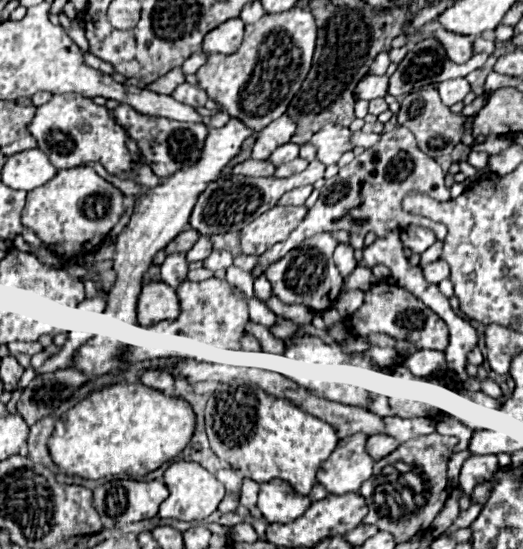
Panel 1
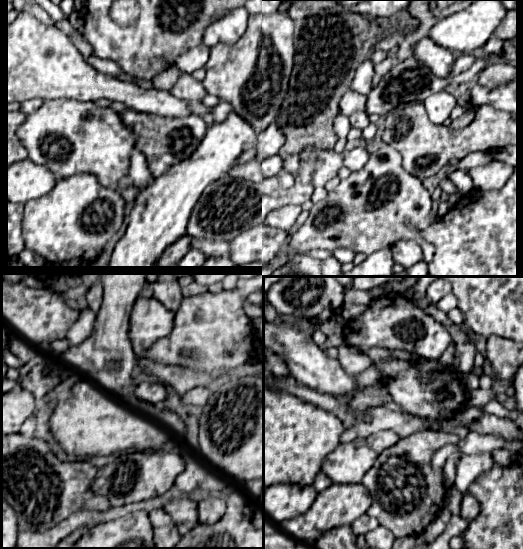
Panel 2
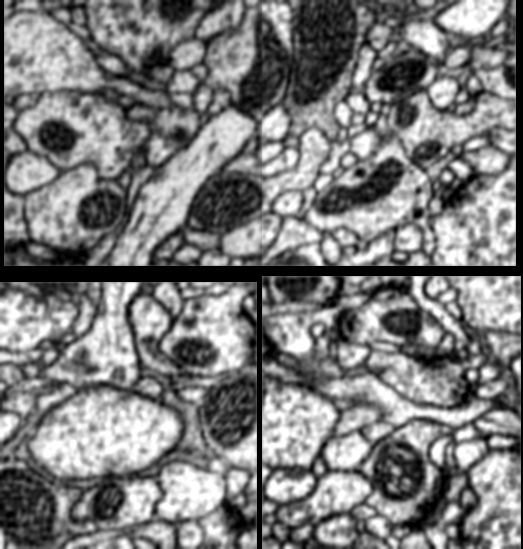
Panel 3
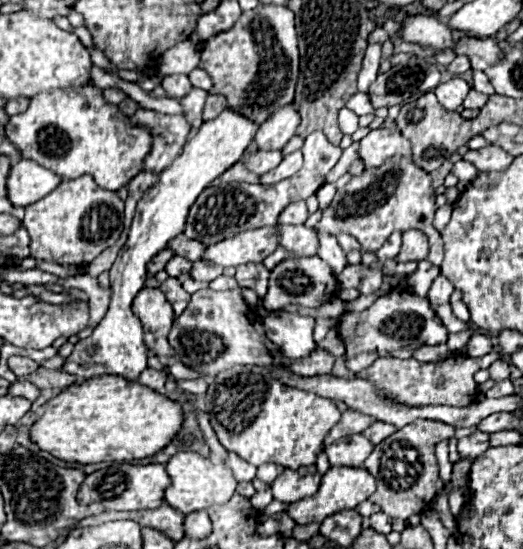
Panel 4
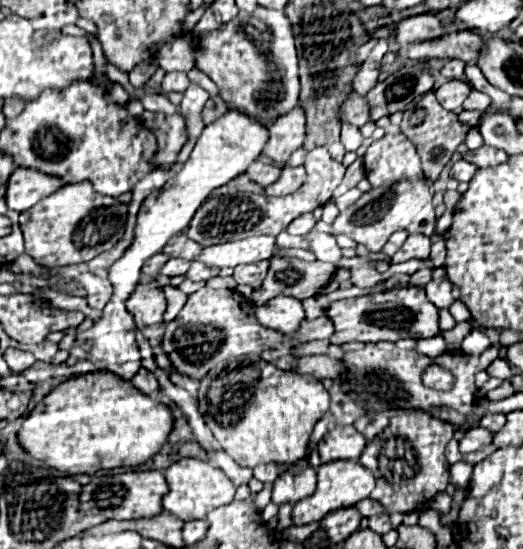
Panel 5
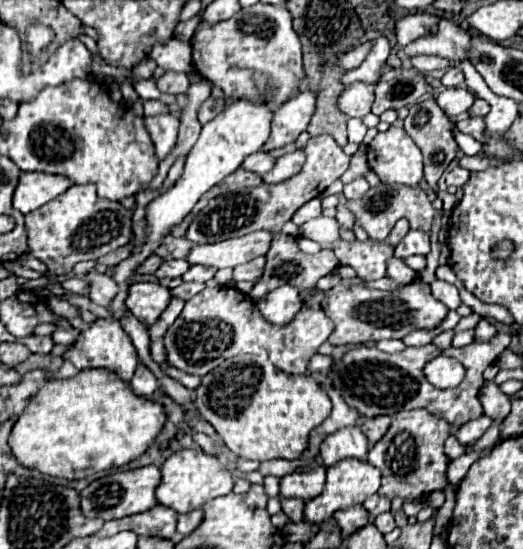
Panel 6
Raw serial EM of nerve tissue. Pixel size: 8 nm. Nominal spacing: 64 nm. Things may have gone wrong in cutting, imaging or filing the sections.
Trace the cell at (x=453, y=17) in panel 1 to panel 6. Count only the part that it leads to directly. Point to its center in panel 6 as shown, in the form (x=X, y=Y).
(x=500, y=21)

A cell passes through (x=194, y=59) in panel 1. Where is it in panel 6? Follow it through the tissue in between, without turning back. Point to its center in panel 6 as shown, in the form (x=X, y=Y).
(x=173, y=56)

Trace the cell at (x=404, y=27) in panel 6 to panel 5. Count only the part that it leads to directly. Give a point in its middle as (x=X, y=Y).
(x=412, y=29)

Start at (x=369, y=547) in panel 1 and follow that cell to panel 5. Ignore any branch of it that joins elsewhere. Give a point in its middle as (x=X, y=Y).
(x=381, y=524)

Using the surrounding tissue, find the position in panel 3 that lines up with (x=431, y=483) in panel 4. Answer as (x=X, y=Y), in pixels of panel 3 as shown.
(x=429, y=485)

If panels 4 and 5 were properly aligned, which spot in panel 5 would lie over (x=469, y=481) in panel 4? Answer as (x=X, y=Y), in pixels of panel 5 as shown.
(x=472, y=483)

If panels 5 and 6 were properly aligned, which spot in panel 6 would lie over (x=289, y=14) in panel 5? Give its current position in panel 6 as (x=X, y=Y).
(x=294, y=10)

